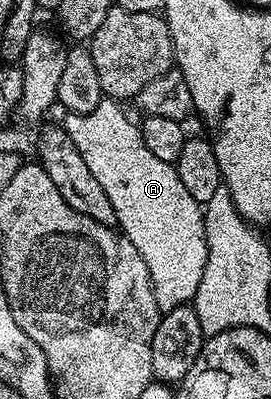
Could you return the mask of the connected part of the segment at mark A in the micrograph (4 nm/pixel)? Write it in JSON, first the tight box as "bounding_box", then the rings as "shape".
{"bounding_box":[63,97,207,313],"shape":[[[108,97],[102,98],[95,109],[82,115],[66,114],[63,120],[65,132],[75,141],[75,149],[79,149],[83,161],[87,161],[87,169],[95,173],[95,181],[103,185],[103,193],[111,197],[111,205],[115,205],[117,227],[125,235],[135,249],[139,249],[139,257],[147,265],[147,273],[151,273],[151,285],[155,293],[157,308],[162,313],[192,304],[195,293],[199,289],[199,280],[203,277],[203,265],[207,265],[207,237],[205,236],[205,213],[202,204],[187,193],[183,181],[179,181],[179,173],[174,164],[159,161],[147,145],[143,145],[140,126],[125,116],[120,102]]]}

